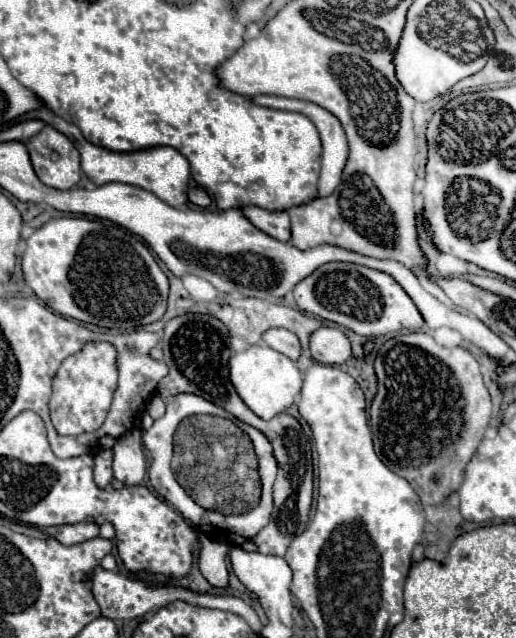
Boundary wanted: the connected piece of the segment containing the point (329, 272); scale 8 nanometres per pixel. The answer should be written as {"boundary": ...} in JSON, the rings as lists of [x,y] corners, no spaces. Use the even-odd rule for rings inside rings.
{"boundary":[[[329,262],[319,266],[293,288],[293,296],[301,310],[367,338],[397,330],[417,332],[425,326],[421,312],[393,276],[353,262]]]}

